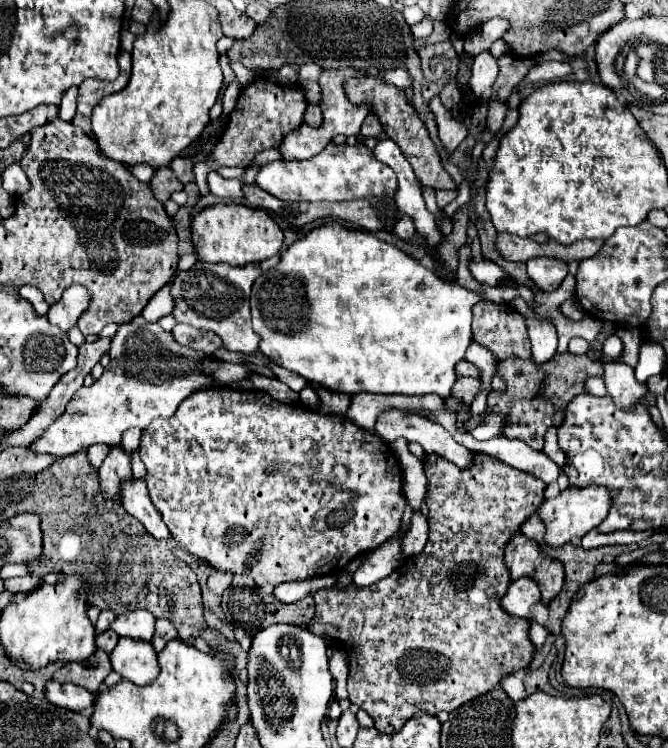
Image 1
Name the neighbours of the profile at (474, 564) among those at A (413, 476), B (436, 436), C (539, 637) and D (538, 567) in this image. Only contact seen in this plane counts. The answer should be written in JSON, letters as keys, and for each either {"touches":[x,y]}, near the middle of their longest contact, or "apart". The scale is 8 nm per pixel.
{"A":{"touches":[426,481]},"B":{"touches":[451,461]},"C":{"touches":[530,638]},"D":{"touches":[504,554]}}

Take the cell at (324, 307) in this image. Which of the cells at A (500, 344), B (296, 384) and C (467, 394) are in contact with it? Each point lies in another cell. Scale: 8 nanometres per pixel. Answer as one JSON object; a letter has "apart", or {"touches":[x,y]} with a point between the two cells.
{"A":{"touches":[472,318]},"B":{"touches":[289,370]},"C":{"touches":[451,391]}}

